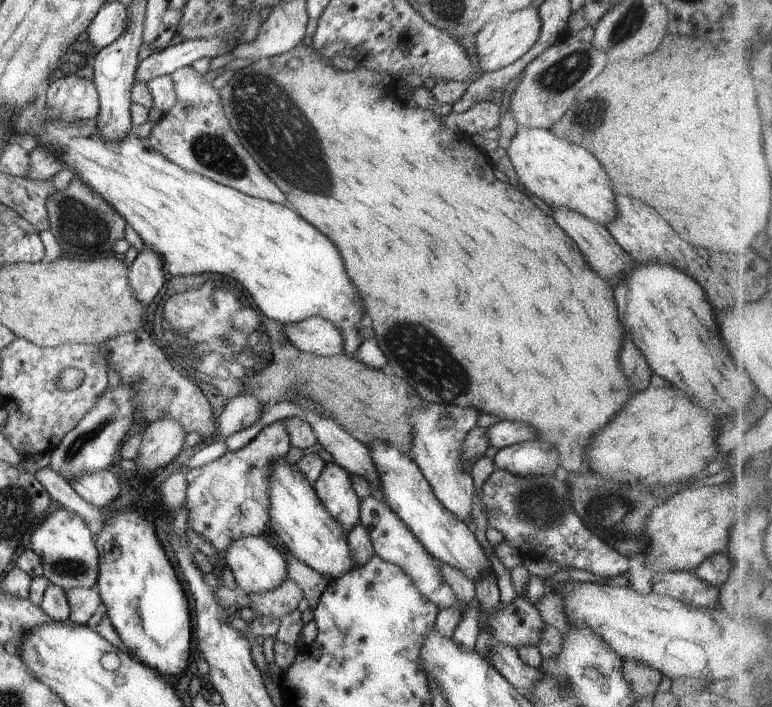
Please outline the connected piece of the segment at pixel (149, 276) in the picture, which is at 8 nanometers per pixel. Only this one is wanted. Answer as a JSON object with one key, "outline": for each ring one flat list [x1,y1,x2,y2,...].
{"outline":[[144,245,127,268,129,283,137,299,147,307,164,291,162,286,167,283,163,277,166,276,163,274,164,263,159,252]]}

